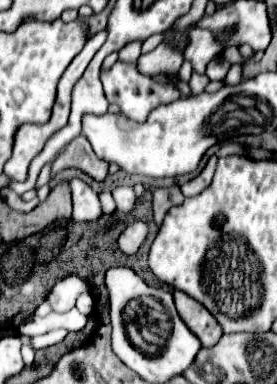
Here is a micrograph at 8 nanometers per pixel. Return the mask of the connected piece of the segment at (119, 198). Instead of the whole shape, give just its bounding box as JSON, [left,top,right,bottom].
[111,186,137,214]

